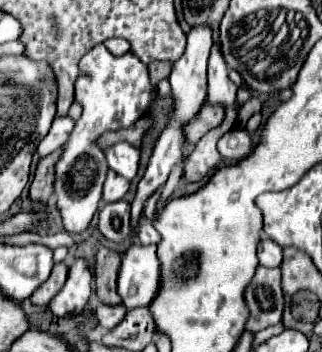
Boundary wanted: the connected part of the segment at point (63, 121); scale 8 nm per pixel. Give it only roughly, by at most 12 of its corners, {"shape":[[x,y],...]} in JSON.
{"shape":[[54,118],[50,132],[38,144],[38,154],[48,156],[66,144],[74,120]]}

